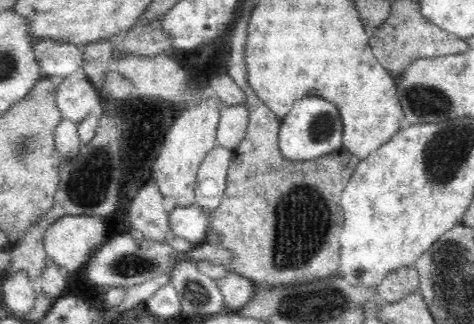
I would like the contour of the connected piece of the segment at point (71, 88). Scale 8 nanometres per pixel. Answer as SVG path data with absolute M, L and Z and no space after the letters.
M63 79L58 84L58 90L54 92L54 99L63 118L77 124L90 113L97 112L103 102L100 91L90 80L72 84L67 79Z

